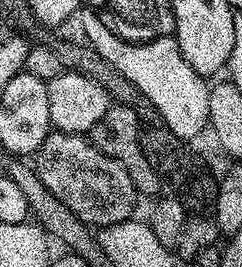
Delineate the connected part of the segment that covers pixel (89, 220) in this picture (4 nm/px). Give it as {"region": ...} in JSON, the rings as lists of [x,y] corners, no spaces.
{"region":[[[52,130],[35,152],[33,166],[41,185],[45,185],[45,189],[49,189],[61,205],[69,205],[69,209],[73,209],[73,213],[77,213],[77,217],[92,228],[102,229],[114,223],[124,223],[136,214],[135,183],[125,165],[113,161],[113,157],[105,157],[101,149],[93,146],[90,138]]]}

